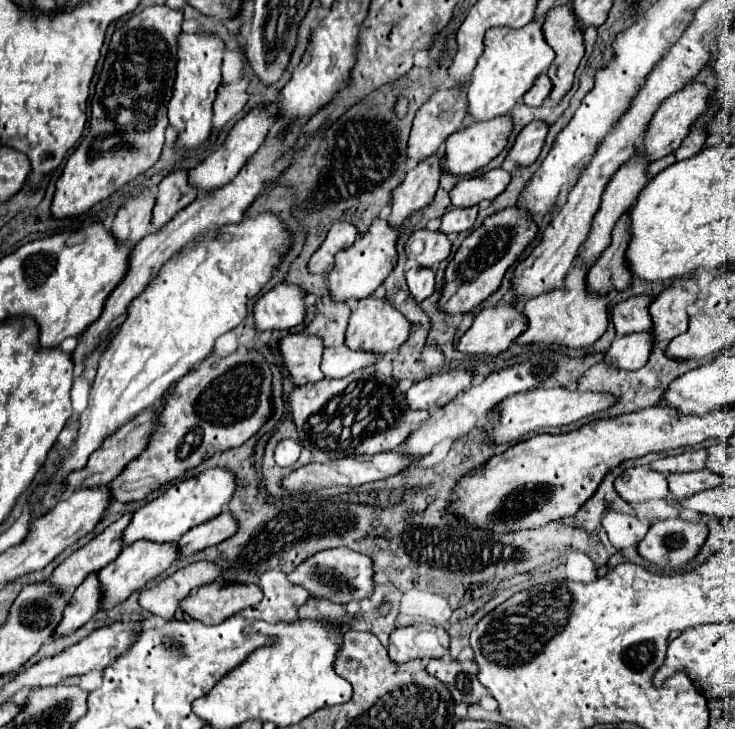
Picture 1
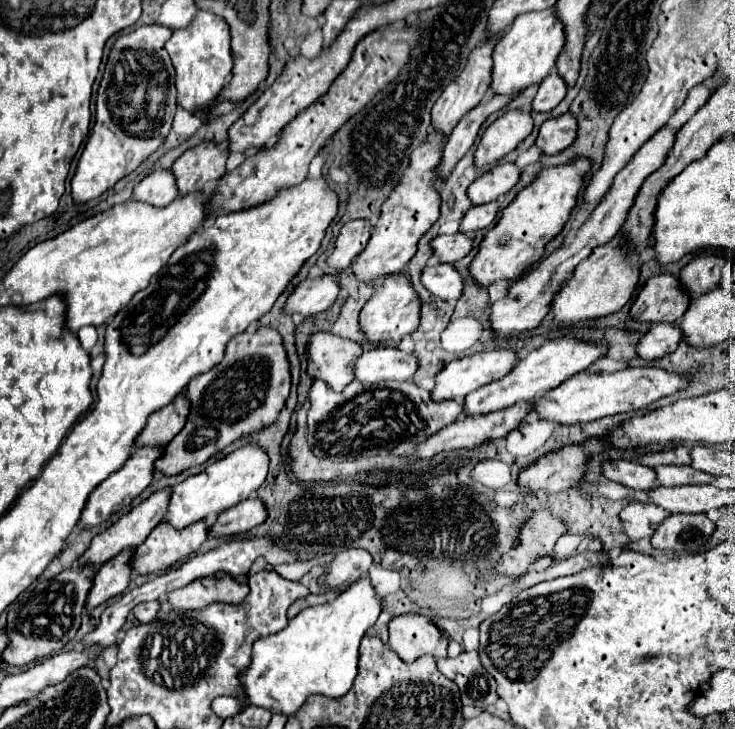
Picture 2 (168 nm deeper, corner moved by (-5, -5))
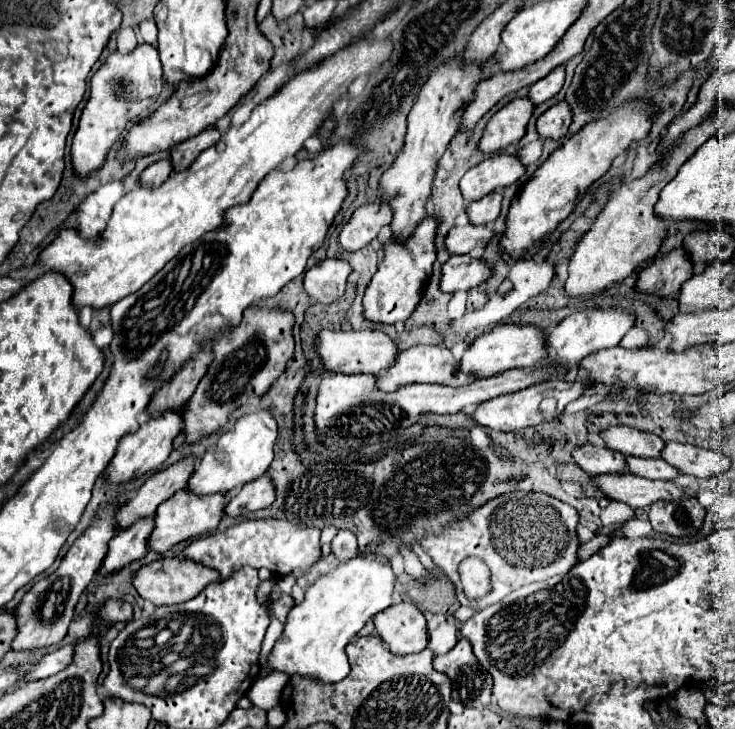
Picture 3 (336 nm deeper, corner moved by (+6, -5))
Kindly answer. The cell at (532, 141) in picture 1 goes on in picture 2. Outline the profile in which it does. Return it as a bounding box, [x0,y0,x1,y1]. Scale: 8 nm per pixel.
[536,112,578,154]

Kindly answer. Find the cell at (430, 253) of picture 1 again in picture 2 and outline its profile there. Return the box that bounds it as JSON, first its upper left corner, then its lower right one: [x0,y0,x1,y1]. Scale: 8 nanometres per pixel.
[432,232,474,264]

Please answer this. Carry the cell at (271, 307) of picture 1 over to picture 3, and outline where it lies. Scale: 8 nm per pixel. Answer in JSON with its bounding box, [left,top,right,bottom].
[303,260,351,304]

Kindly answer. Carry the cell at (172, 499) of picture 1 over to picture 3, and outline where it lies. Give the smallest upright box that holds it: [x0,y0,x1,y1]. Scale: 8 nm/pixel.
[185,410,277,496]

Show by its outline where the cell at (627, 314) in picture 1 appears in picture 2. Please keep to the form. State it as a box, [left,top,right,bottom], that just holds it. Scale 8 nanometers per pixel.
[630,274,690,322]

